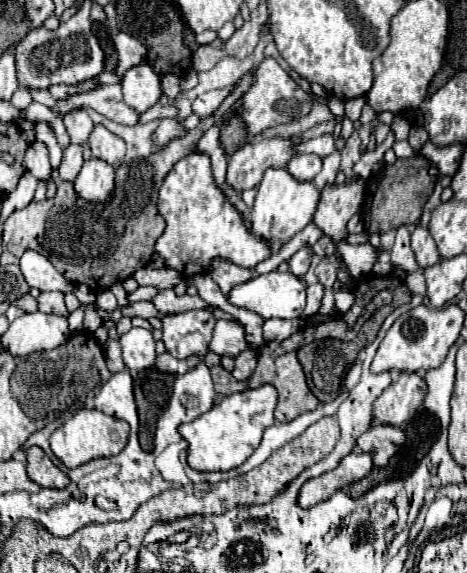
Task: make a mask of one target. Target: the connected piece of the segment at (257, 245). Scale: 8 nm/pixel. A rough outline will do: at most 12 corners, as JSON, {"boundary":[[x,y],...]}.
{"boundary":[[205,153],[171,169],[155,251],[183,277],[271,257]]}

